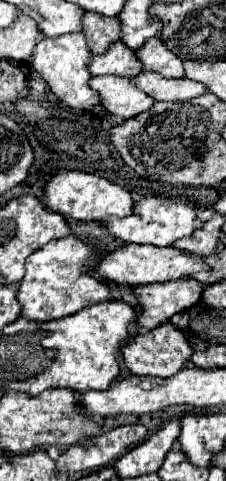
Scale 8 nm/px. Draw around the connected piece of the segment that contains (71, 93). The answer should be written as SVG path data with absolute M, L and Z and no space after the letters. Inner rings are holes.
M70 33L70 35L60 35L60 37L44 37L36 45L36 51L34 51L34 57L32 57L32 67L48 83L52 93L60 101L64 101L68 107L90 109L90 107L102 103L100 95L94 89L90 89L92 73L88 69L88 63L90 63L92 57L94 57L94 53L90 51L84 33Z

